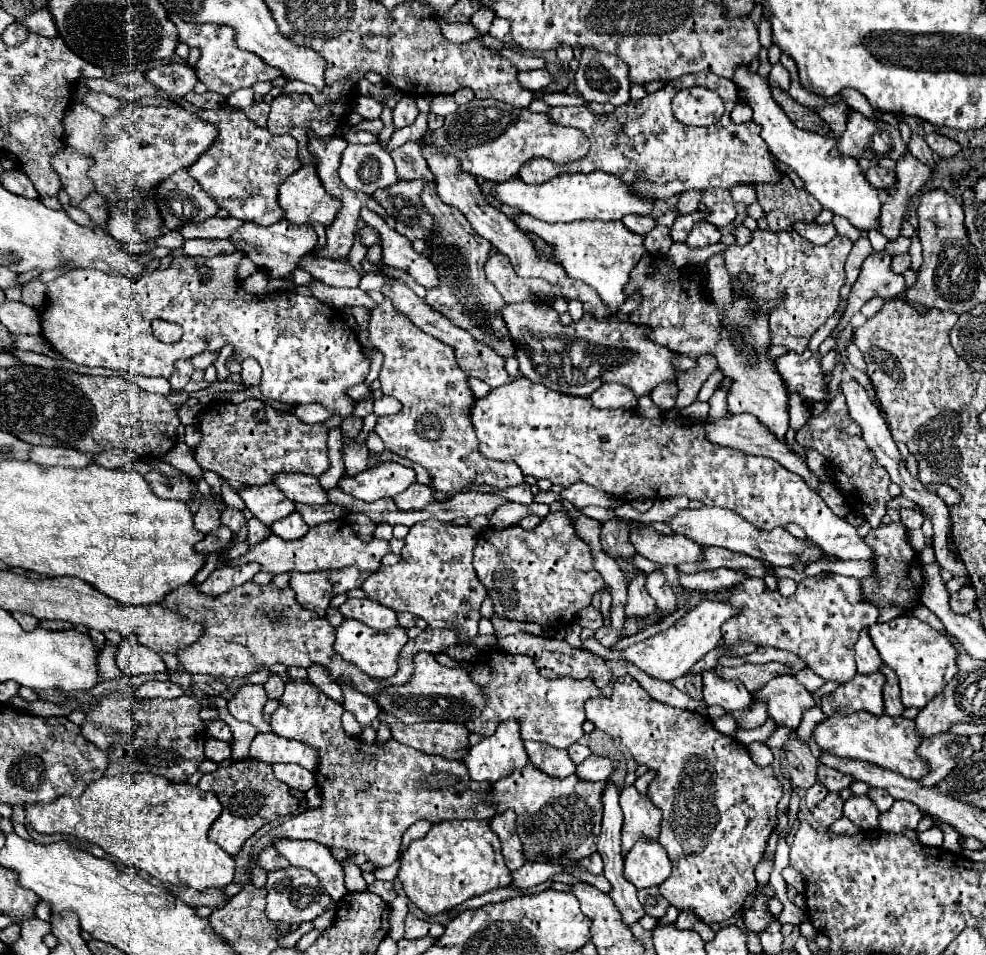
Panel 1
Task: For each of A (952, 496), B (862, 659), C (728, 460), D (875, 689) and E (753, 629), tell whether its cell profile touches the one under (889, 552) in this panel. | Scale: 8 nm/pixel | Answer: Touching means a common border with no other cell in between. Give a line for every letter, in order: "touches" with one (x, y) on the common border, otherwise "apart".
A: apart
B: apart
C: touches (870, 547)
D: apart
E: touches (864, 595)

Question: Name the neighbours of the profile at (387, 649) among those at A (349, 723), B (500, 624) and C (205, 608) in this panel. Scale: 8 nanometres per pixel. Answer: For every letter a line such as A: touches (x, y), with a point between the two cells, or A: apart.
A: apart
B: apart
C: touches (351, 661)

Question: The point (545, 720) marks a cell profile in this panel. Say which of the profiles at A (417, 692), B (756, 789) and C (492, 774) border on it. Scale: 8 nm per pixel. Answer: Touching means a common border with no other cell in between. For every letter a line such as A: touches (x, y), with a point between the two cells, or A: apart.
A: touches (483, 696)
B: touches (587, 701)
C: touches (504, 721)

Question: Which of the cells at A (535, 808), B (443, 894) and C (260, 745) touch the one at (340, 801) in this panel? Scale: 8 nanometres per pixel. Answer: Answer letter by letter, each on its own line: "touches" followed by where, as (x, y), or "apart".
A: touches (490, 800)
B: touches (462, 819)
C: touches (303, 742)

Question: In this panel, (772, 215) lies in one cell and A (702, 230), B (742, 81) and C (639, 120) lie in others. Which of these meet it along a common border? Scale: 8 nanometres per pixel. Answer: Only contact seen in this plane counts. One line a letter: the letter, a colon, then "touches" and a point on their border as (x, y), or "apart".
A: apart
B: touches (814, 197)
C: touches (770, 183)

